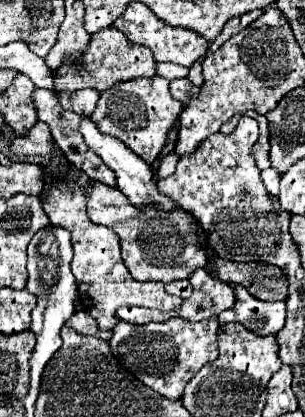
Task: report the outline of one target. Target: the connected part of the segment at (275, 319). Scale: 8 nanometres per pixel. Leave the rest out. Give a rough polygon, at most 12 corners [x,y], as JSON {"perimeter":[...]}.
{"perimeter":[[234,287],[236,305],[218,315],[260,335],[284,327],[284,301],[260,301]]}

